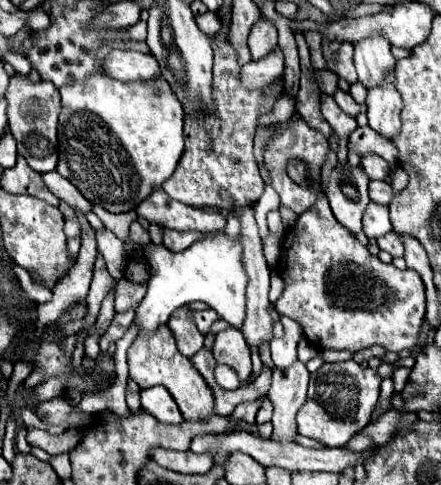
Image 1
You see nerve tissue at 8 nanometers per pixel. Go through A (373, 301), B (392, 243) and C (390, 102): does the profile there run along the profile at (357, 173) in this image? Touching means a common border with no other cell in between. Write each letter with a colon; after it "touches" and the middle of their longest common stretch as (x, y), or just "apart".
A: touches (334, 214)
B: apart
C: apart

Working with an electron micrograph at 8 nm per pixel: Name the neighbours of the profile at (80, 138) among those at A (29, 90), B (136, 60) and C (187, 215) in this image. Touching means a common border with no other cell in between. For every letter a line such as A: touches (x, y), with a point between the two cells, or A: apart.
A: touches (57, 129)
B: touches (129, 81)
C: touches (147, 197)

